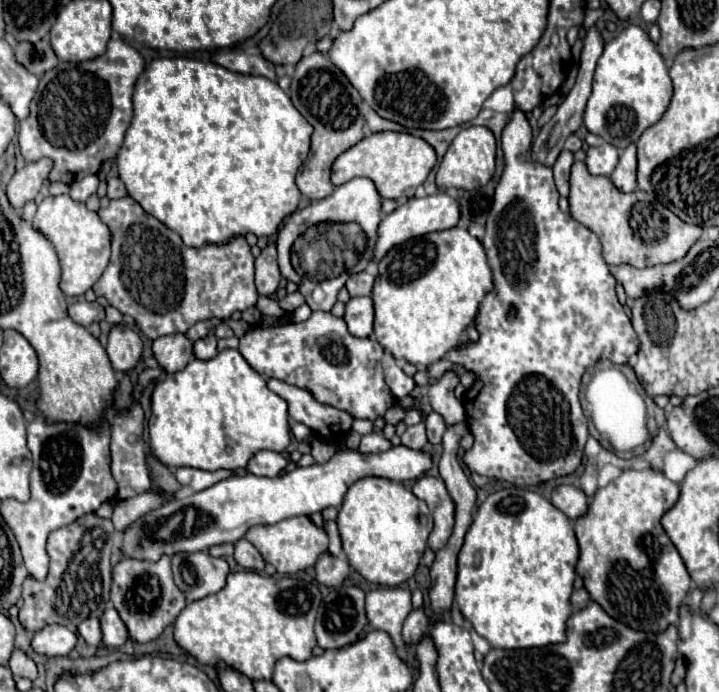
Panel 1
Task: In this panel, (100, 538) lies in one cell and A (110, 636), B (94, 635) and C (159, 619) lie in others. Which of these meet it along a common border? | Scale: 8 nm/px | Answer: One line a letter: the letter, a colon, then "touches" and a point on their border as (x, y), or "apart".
A: touches (105, 610)
B: touches (86, 618)
C: touches (110, 587)

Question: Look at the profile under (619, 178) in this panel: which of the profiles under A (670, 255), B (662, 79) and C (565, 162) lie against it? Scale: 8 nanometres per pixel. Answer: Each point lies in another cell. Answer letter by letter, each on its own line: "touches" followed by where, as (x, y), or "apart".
A: touches (618, 188)
B: touches (627, 146)
C: apart

